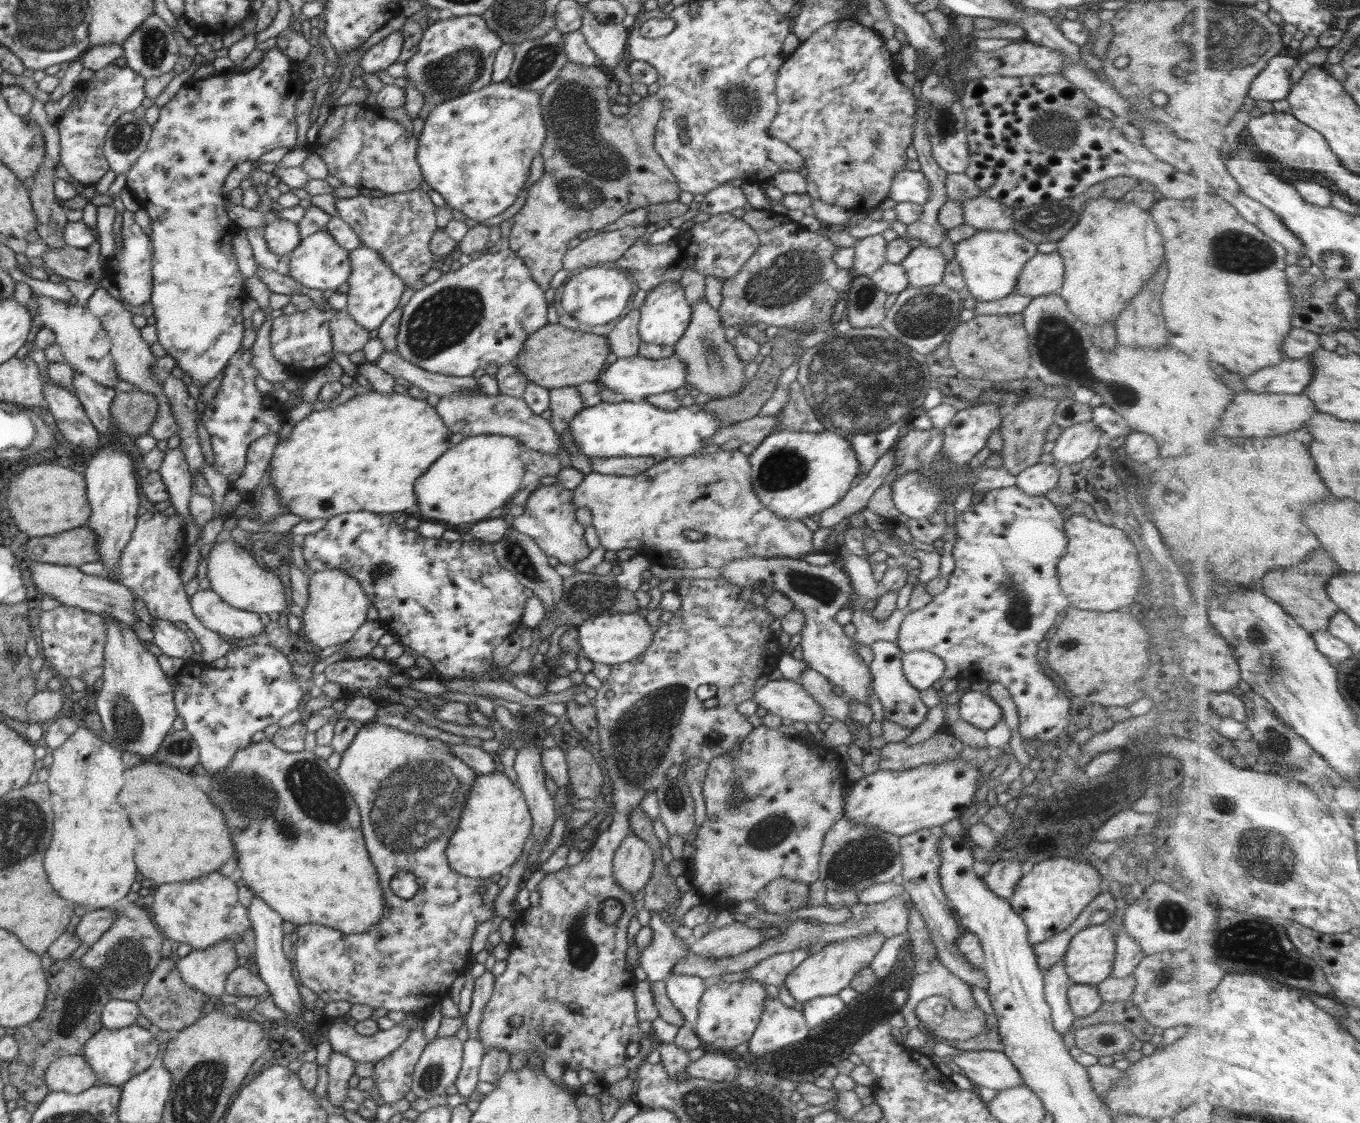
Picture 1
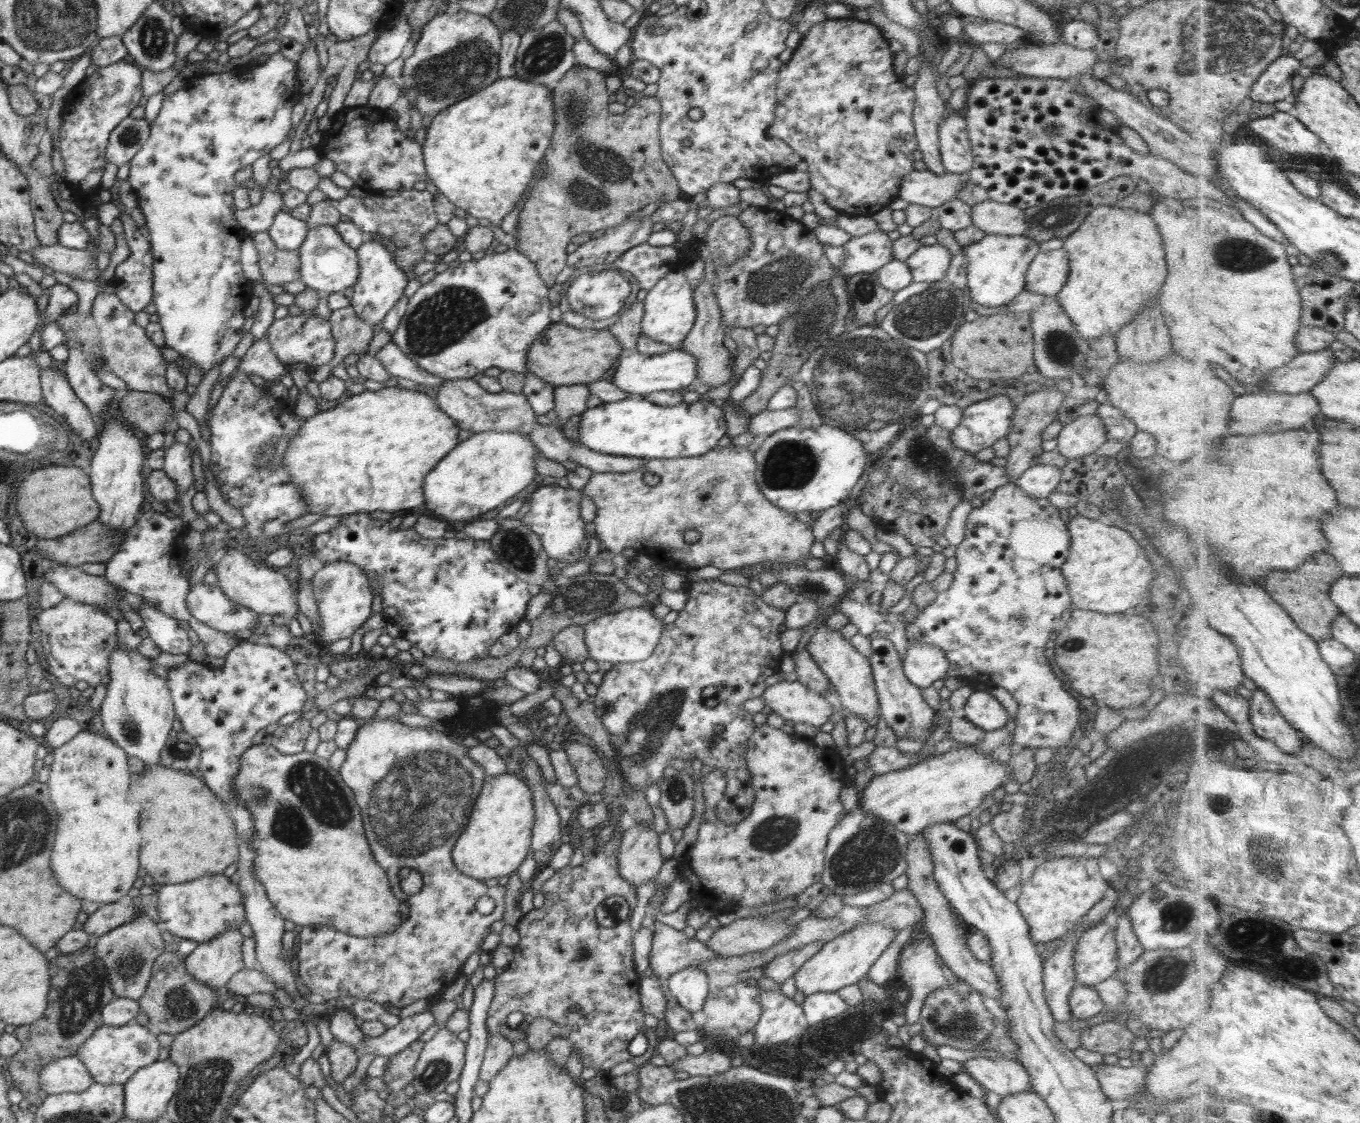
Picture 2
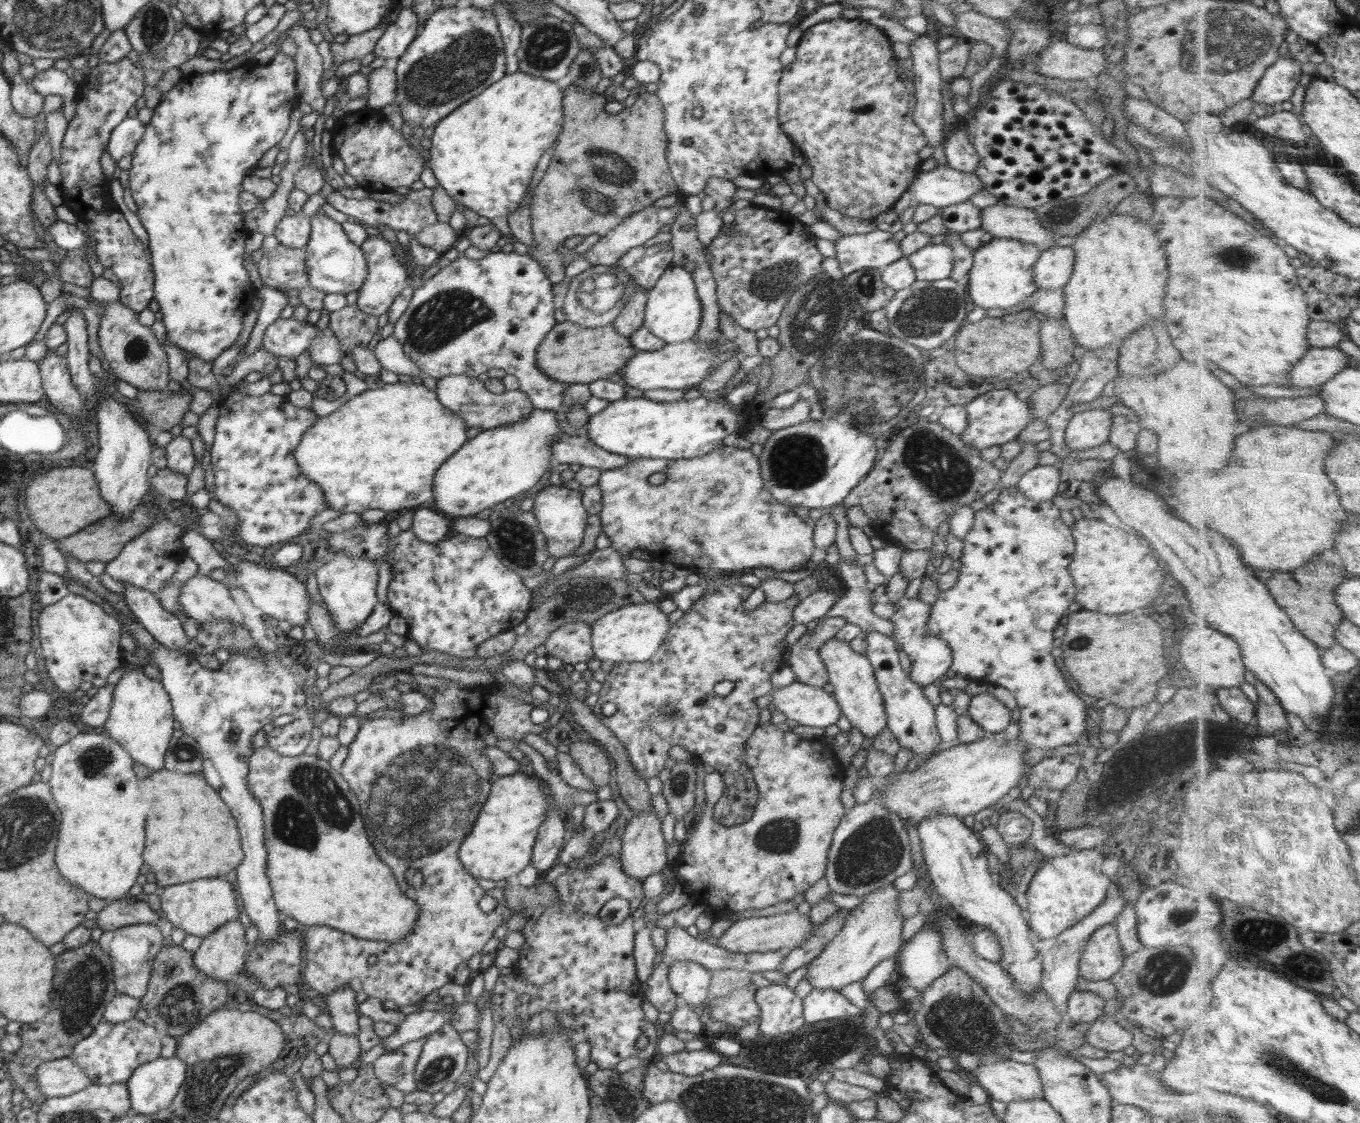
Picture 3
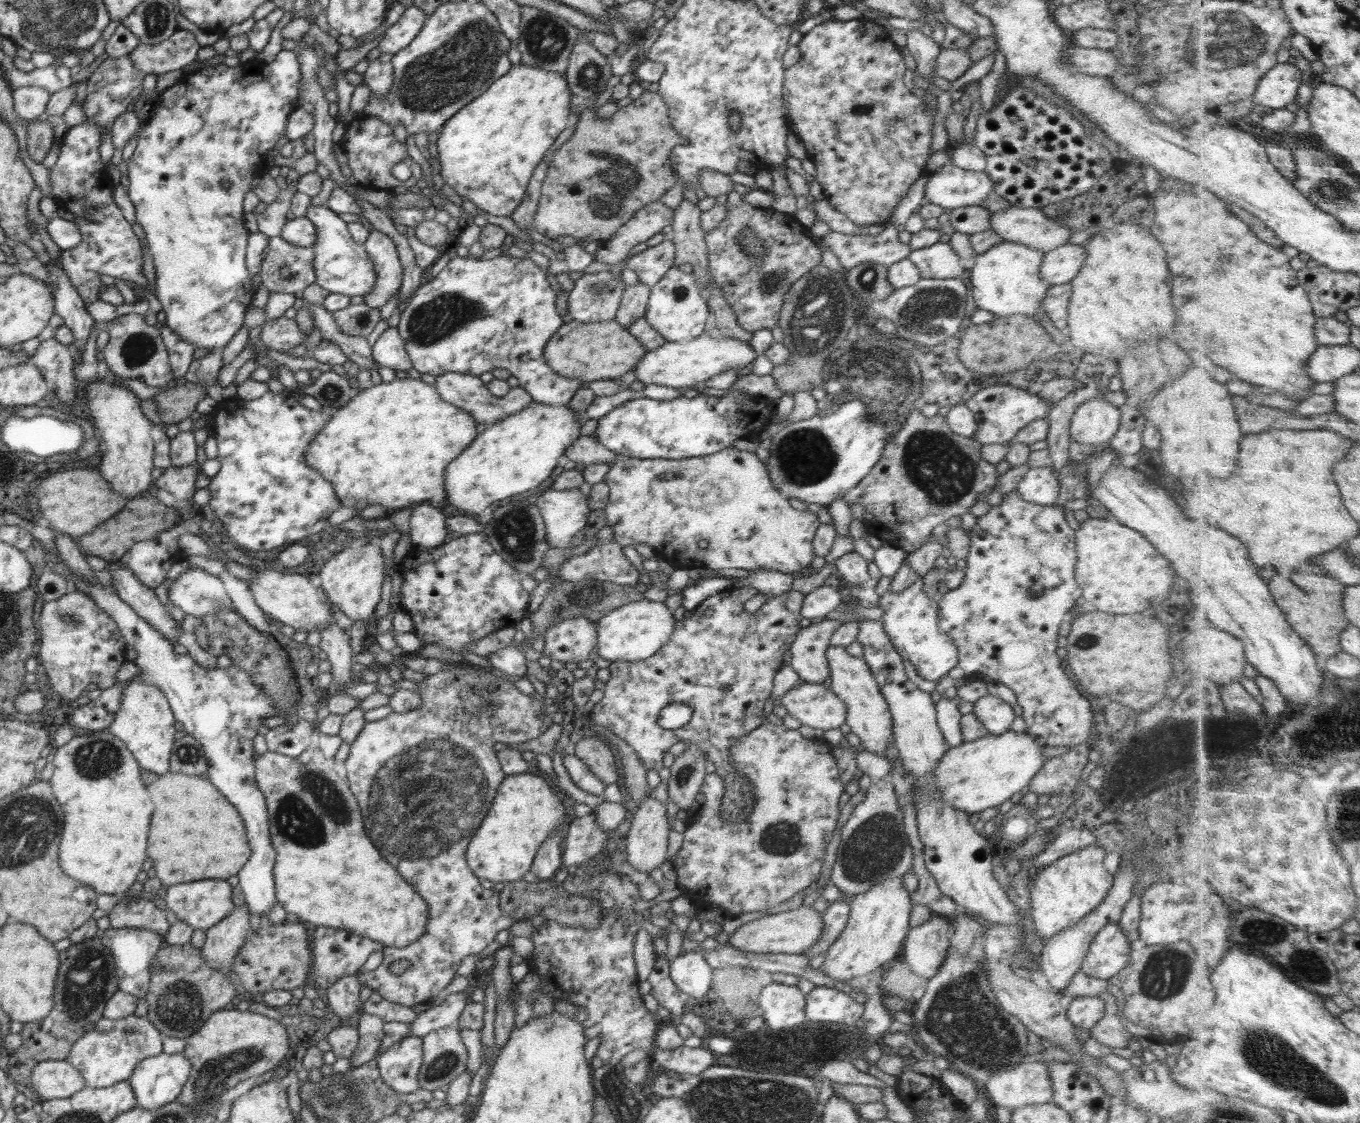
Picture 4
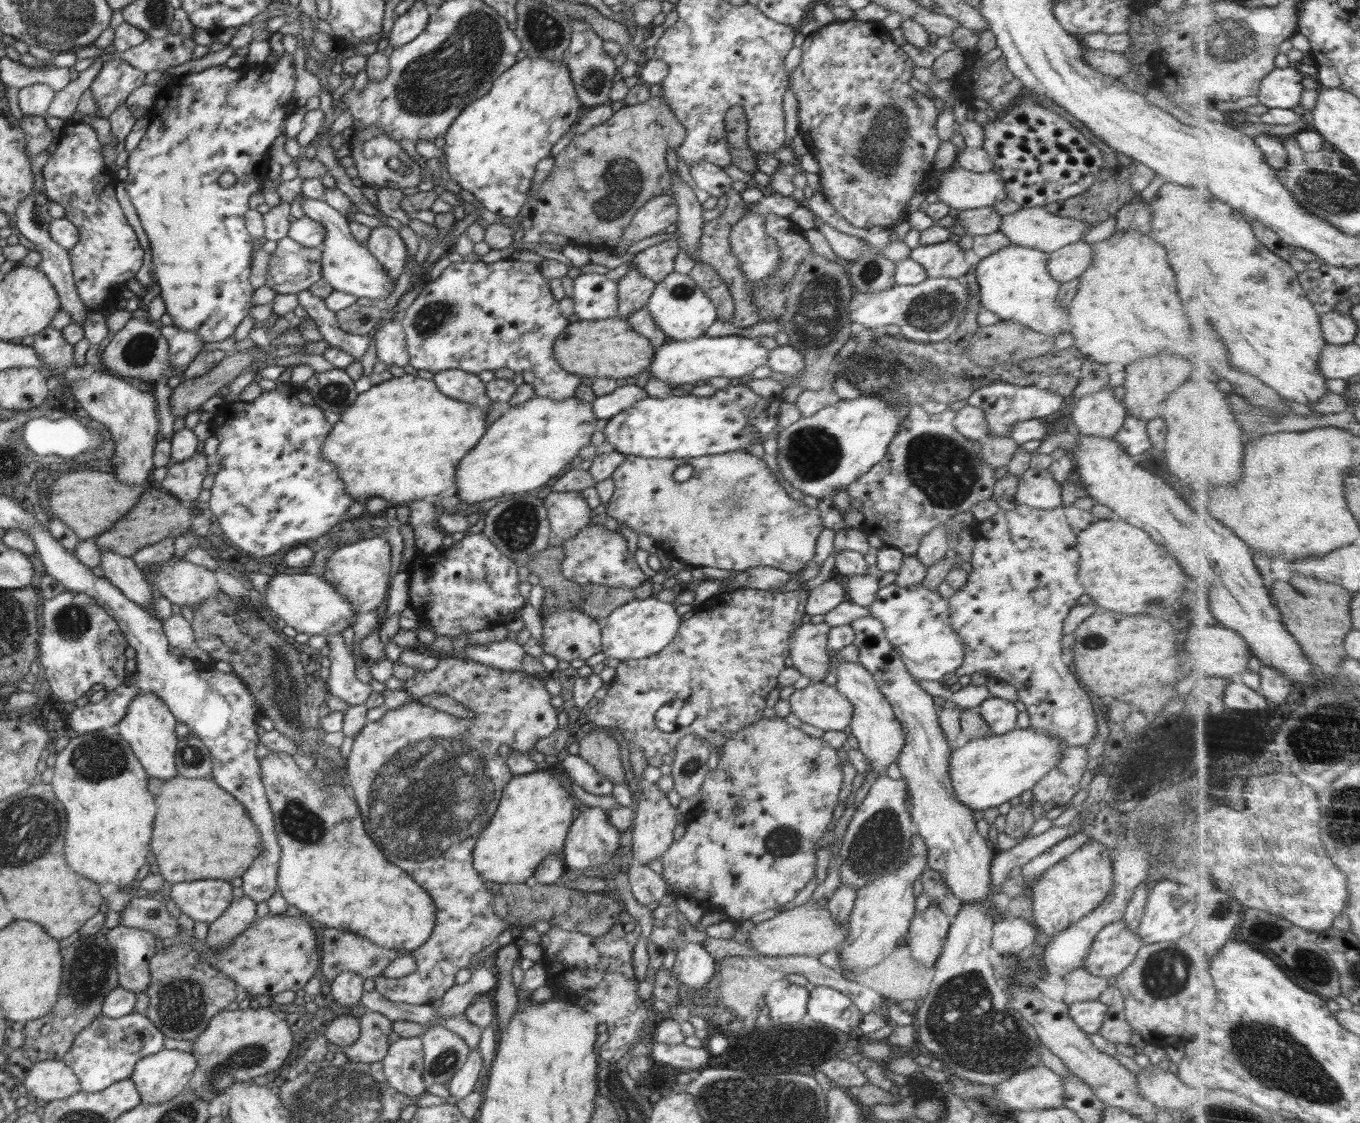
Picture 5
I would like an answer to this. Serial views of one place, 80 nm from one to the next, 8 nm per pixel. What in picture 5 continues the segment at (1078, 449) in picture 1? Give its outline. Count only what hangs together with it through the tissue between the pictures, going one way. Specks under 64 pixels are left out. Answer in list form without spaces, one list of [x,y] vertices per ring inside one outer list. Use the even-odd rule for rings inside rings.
[[[1108,384],[1104,389],[1094,393],[1094,395],[1088,394],[1076,402],[1071,412],[1072,426],[1076,426],[1076,432],[1079,434],[1099,436],[1100,438],[1113,438],[1122,428],[1127,413],[1125,406],[1114,397],[1114,388]]]

